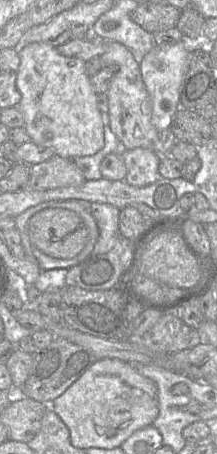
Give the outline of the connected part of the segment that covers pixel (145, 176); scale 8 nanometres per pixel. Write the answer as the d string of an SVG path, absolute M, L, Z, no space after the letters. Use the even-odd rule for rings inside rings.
M134 148L126 150L123 158L127 167L125 181L136 187L145 187L160 180L159 163L162 155L157 149Z

